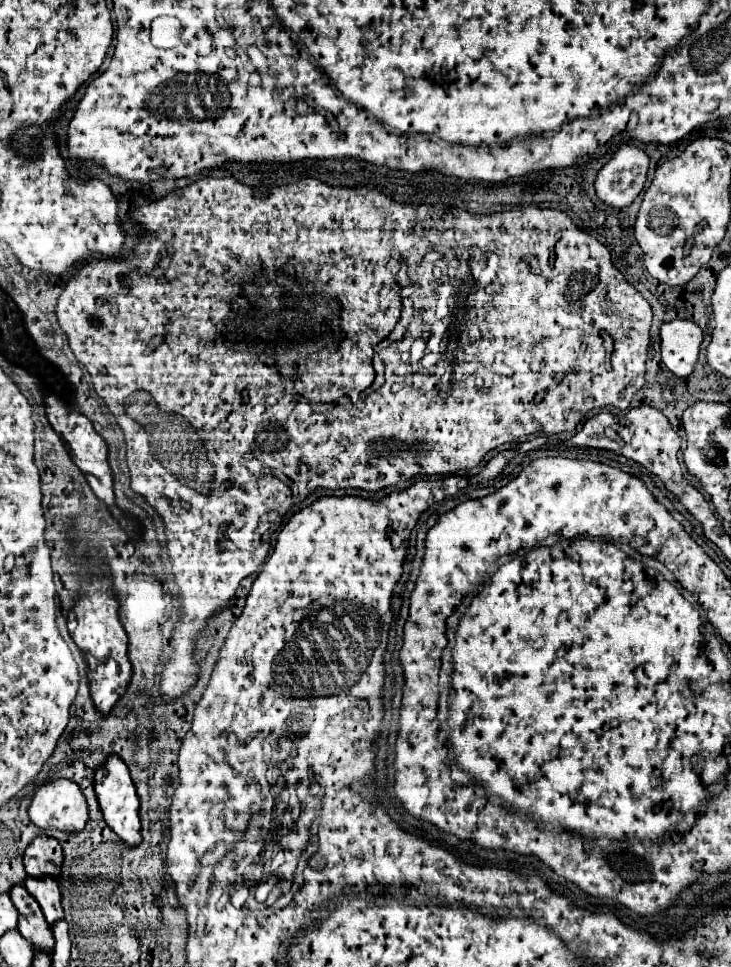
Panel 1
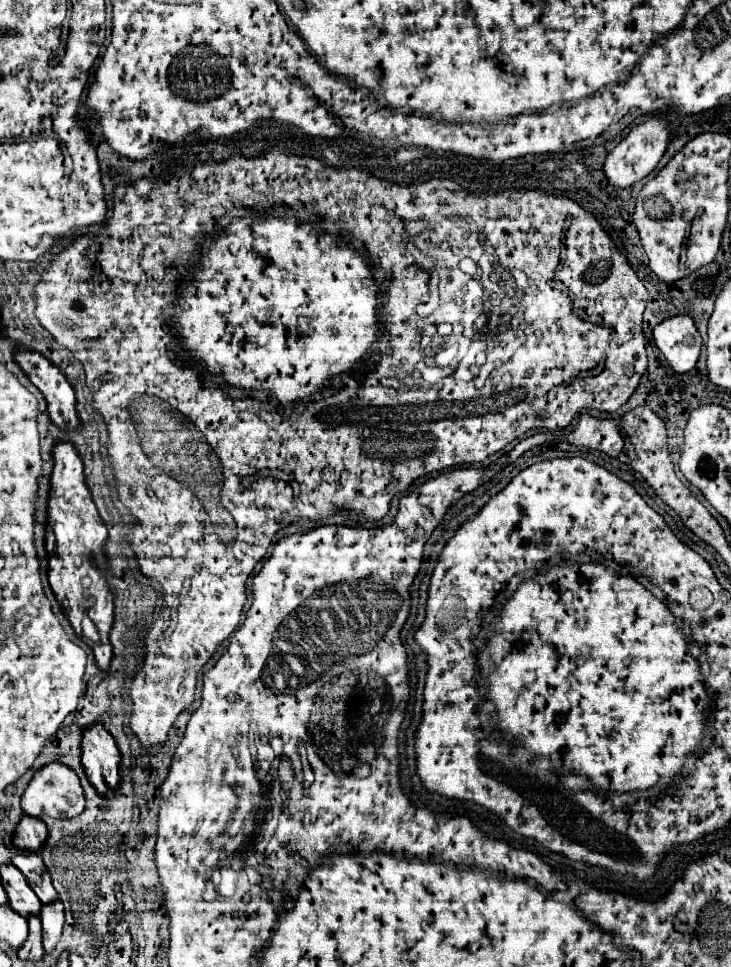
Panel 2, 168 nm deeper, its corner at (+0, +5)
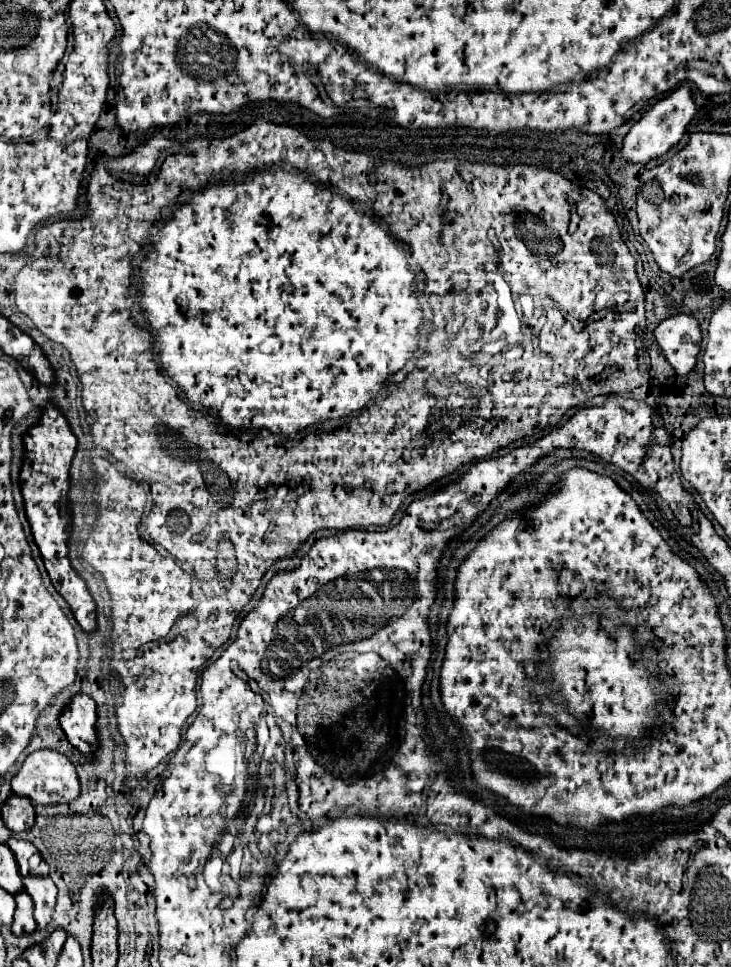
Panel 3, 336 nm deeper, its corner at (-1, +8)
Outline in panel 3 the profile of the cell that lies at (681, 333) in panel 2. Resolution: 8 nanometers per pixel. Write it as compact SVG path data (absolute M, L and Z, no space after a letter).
M677 314L663 320L655 330L655 340L677 374L689 374L701 350L699 322L689 314Z

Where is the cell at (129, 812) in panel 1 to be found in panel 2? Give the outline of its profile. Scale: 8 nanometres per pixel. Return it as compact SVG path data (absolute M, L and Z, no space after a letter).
M98 721L82 733L82 767L100 795L120 785L120 751L114 737Z

